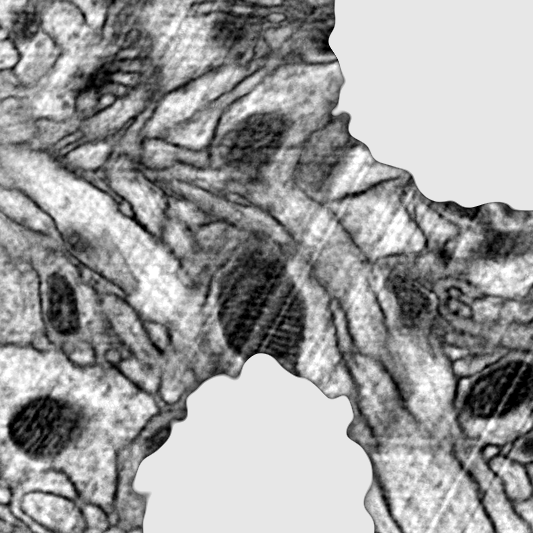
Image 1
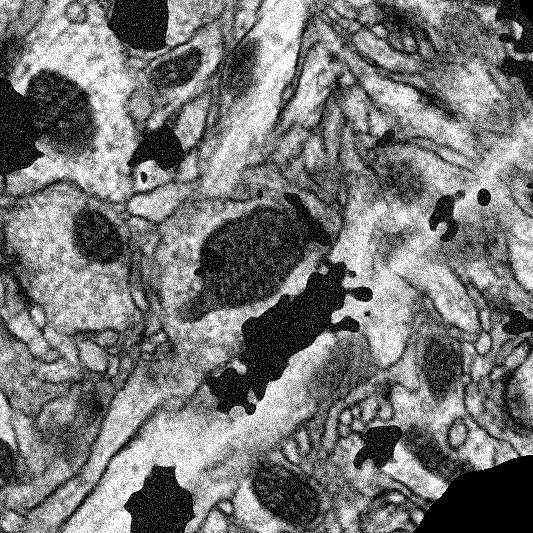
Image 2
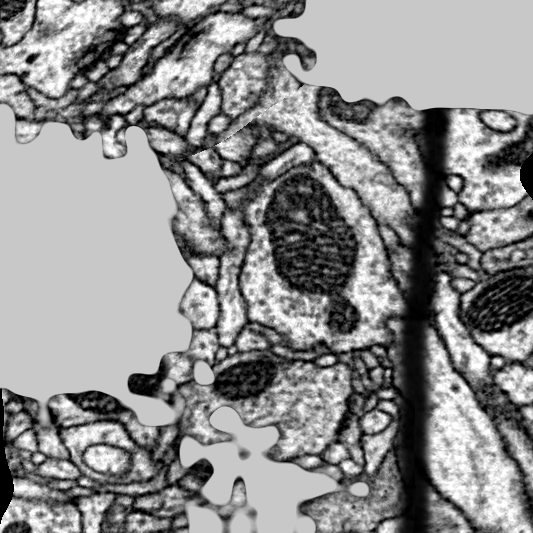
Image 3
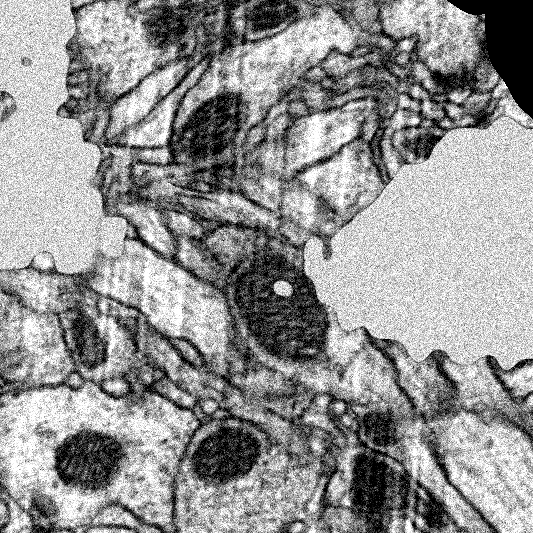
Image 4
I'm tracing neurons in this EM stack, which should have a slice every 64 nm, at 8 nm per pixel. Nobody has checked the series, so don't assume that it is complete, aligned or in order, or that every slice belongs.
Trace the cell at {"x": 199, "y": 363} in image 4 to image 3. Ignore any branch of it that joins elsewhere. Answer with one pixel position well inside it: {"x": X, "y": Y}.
{"x": 205, "y": 268}

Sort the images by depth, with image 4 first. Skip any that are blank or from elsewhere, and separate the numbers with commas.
4, 1, 2, 3

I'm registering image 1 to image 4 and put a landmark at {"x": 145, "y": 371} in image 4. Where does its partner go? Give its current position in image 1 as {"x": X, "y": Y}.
{"x": 114, "y": 348}

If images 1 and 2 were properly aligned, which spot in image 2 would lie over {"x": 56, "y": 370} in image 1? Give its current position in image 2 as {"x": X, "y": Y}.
{"x": 113, "y": 92}

